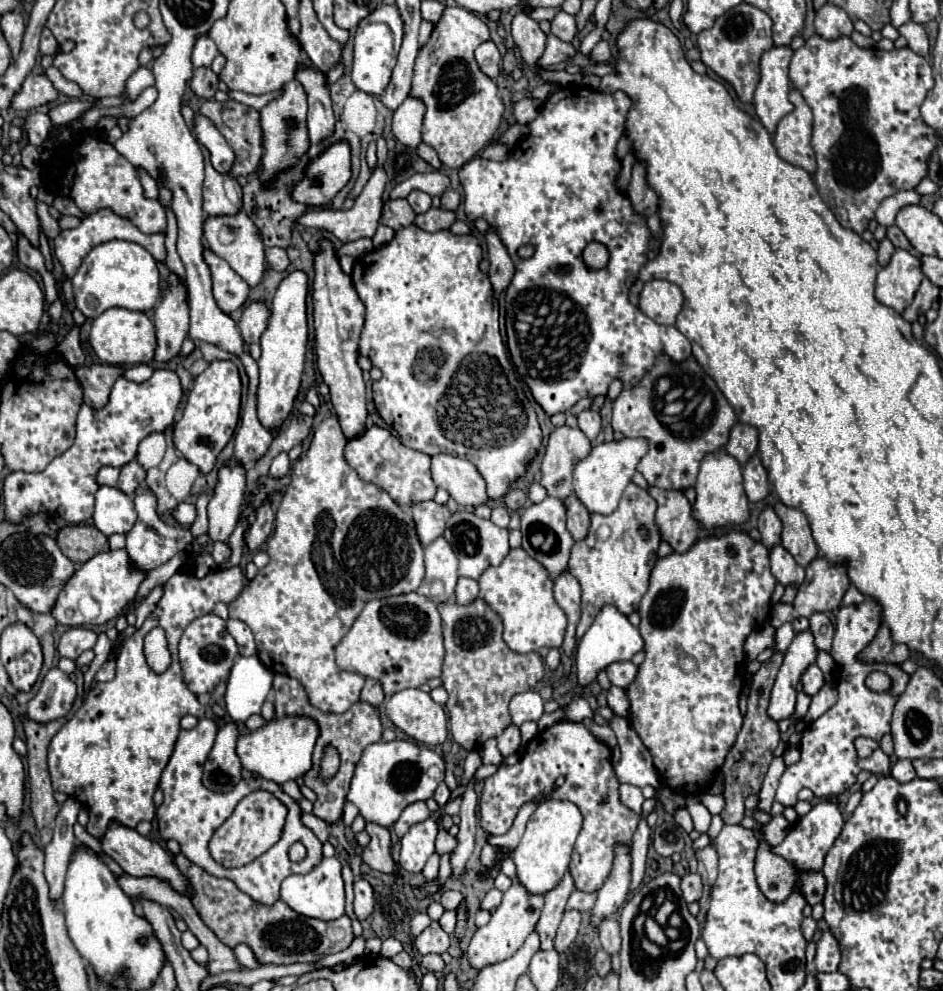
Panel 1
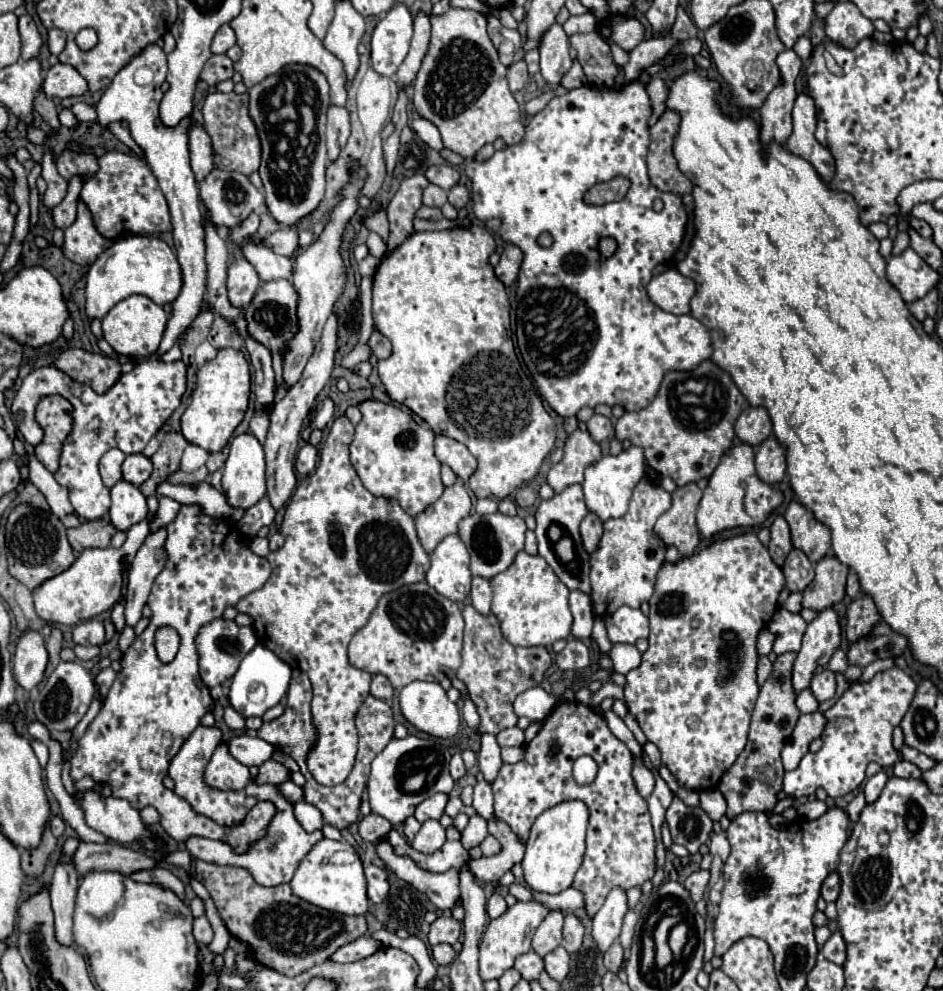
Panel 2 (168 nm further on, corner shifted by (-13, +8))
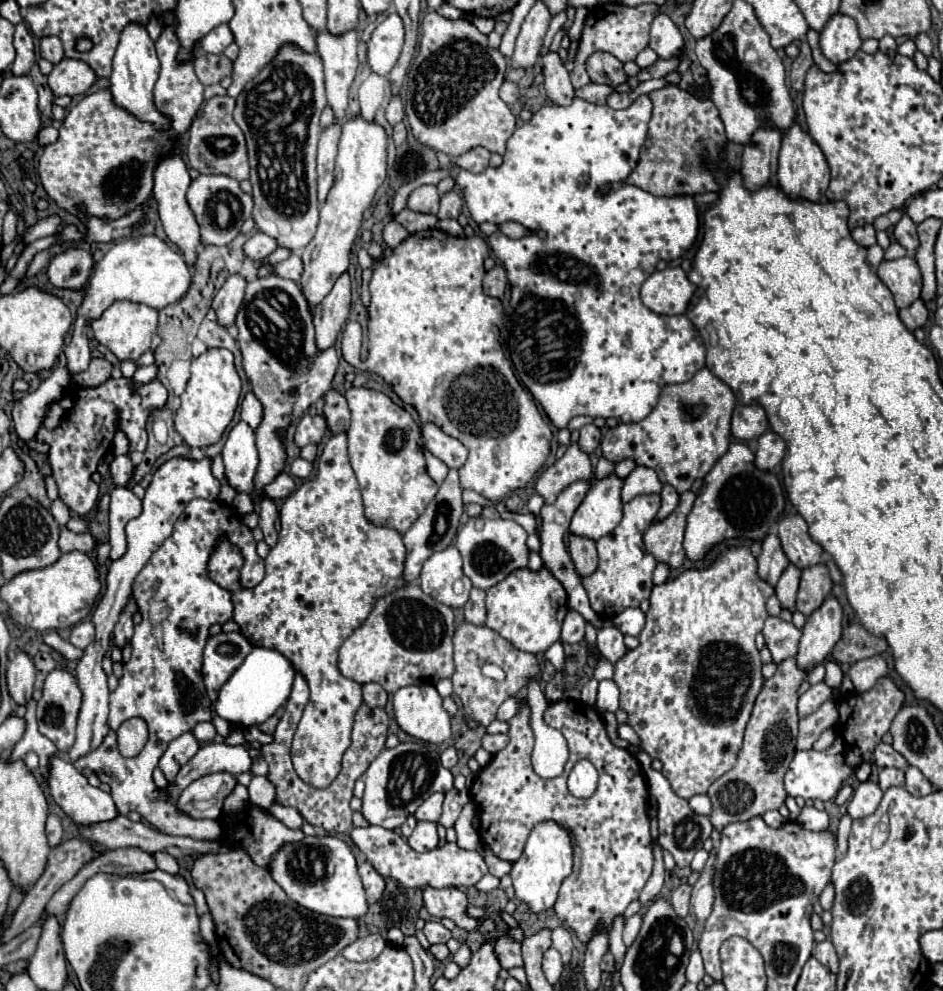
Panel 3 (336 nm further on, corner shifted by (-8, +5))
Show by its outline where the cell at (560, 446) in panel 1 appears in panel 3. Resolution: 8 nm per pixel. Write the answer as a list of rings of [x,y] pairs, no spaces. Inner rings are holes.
[[[571,443],[561,459],[553,467],[547,467],[545,473],[537,479],[535,491],[545,499],[545,503],[555,503],[557,495],[575,481],[591,479],[591,461],[589,455],[579,449],[577,443]]]

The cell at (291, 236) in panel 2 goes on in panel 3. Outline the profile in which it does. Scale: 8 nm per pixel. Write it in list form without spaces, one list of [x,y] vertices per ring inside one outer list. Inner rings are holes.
[[[257,231],[257,233],[245,243],[243,253],[245,253],[245,257],[249,257],[249,259],[265,259],[265,257],[269,257],[275,249],[277,249],[277,241],[271,239],[269,235]]]

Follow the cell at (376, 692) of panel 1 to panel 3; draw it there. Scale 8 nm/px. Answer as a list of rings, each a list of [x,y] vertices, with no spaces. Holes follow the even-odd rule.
[[[377,683],[363,685],[363,703],[369,707],[385,707],[385,703],[387,703],[385,689]]]

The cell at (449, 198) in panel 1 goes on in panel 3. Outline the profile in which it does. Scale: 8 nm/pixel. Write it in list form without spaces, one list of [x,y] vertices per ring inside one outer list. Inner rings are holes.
[[[455,191],[441,195],[441,209],[437,213],[437,219],[457,219],[461,215],[461,205],[463,199]]]

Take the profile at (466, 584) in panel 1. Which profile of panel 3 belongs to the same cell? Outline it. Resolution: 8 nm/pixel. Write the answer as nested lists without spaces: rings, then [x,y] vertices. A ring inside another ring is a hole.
[[[471,589],[469,601],[463,607],[465,621],[473,625],[483,625],[485,623],[485,591],[481,589]]]

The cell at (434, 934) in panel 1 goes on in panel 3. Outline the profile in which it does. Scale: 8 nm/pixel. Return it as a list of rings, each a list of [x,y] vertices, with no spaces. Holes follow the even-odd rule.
[[[427,921],[423,933],[429,943],[447,943],[451,939],[451,931],[441,925],[441,921]]]

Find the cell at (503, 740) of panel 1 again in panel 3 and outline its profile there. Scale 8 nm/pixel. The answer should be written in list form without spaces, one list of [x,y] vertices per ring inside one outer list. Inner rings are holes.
[[[499,733],[499,735],[485,735],[483,737],[483,749],[489,751],[491,755],[501,751],[505,745],[509,743],[509,737],[505,733]]]

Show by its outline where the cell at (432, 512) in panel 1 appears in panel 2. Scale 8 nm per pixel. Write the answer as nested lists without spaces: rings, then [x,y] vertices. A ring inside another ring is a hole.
[[[458,478],[454,486],[446,488],[434,504],[416,516],[416,530],[424,550],[432,552],[444,536],[456,534],[458,522],[470,514],[470,508],[472,500],[464,482]]]

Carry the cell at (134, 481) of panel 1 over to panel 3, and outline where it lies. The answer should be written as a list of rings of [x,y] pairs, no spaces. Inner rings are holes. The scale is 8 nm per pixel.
[[[119,455],[119,457],[113,457],[113,461],[109,463],[109,473],[111,473],[111,479],[115,485],[127,485],[133,477],[133,463],[129,457],[125,455]]]

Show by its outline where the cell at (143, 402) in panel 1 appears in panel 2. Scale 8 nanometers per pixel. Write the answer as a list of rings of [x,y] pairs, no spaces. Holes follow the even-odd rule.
[[[150,356],[138,362],[132,372],[122,374],[120,380],[106,392],[96,394],[90,386],[78,384],[58,368],[32,368],[22,380],[22,388],[16,392],[10,406],[12,420],[18,432],[42,432],[34,420],[34,408],[42,396],[62,394],[74,406],[74,430],[66,438],[60,456],[60,468],[56,472],[56,482],[66,484],[70,490],[70,500],[74,512],[82,520],[98,520],[110,508],[110,490],[104,486],[98,474],[98,462],[110,448],[118,448],[124,454],[138,454],[146,448],[148,440],[160,430],[160,426],[172,416],[180,406],[182,394],[186,390],[186,366],[182,360],[162,362],[158,356]]]

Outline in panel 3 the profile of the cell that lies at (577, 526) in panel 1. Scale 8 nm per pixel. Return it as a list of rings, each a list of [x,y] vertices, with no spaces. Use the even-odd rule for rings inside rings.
[[[571,535],[569,553],[571,553],[575,569],[577,569],[577,573],[581,577],[591,575],[597,569],[597,547],[595,547],[595,541]]]

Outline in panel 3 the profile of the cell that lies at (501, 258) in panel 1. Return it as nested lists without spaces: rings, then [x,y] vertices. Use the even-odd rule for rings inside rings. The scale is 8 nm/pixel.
[[[495,265],[491,271],[485,273],[485,279],[483,279],[485,295],[501,299],[505,293],[505,287],[507,287],[507,275],[505,275],[505,269],[501,265]]]

